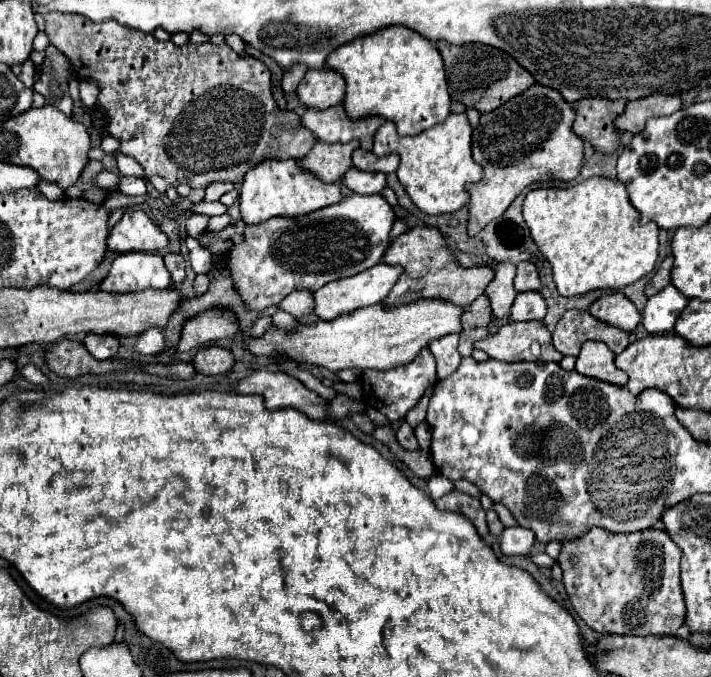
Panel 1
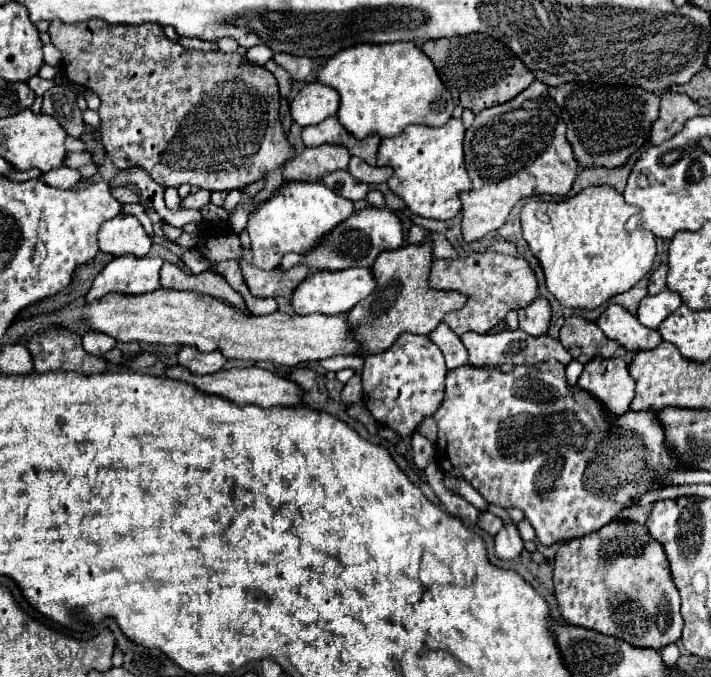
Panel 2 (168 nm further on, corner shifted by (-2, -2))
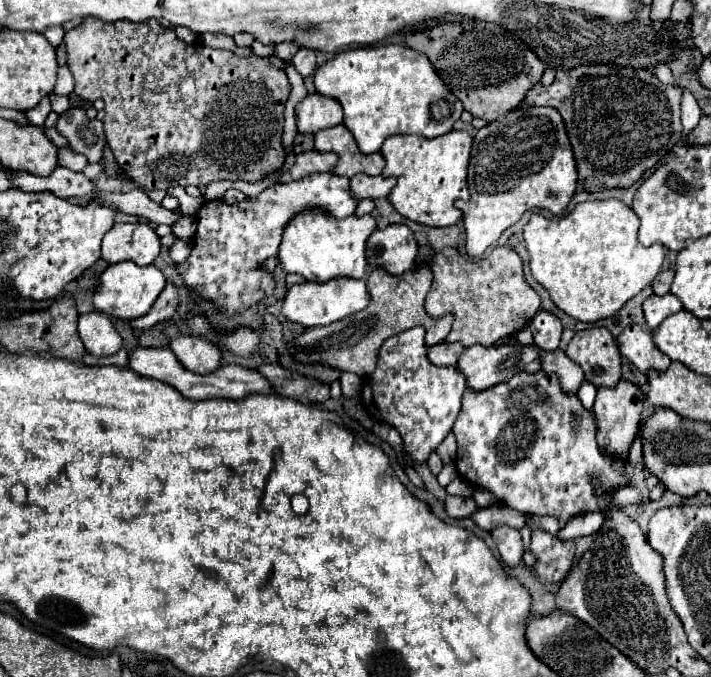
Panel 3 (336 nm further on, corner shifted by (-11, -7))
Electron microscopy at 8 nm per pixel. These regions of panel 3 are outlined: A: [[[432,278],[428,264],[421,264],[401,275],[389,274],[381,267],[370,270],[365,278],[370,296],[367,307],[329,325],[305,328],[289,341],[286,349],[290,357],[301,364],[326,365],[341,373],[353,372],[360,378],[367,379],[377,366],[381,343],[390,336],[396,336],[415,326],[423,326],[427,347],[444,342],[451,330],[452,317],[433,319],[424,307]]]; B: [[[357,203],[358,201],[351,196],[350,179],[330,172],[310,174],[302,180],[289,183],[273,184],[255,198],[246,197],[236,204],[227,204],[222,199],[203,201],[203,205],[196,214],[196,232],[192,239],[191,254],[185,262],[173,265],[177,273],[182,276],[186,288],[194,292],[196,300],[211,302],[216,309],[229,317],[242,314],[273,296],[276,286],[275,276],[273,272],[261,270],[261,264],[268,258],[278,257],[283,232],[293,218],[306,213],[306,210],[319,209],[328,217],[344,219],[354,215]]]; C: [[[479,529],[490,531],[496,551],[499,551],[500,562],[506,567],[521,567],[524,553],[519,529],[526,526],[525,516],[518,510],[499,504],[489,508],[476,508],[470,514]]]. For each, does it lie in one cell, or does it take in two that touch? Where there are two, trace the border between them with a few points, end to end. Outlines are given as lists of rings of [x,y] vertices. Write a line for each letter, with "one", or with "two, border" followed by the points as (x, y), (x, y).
A: one
B: one
C: two, border (489, 530), (496, 525), (508, 525), (518, 530)

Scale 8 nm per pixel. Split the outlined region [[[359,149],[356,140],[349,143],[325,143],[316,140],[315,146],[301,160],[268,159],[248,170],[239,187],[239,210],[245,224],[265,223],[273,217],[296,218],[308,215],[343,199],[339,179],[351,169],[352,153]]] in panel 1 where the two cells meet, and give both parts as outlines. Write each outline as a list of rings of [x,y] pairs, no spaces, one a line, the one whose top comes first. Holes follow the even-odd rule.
[[[316,140],[312,150],[299,160],[299,165],[302,170],[319,177],[320,181],[339,182],[344,173],[353,166],[352,153],[355,149],[359,149],[356,140],[336,144]]]
[[[268,159],[248,170],[239,187],[239,210],[245,224],[265,223],[273,217],[296,218],[308,215],[343,199],[341,184],[325,183],[313,173],[302,170],[297,159]]]

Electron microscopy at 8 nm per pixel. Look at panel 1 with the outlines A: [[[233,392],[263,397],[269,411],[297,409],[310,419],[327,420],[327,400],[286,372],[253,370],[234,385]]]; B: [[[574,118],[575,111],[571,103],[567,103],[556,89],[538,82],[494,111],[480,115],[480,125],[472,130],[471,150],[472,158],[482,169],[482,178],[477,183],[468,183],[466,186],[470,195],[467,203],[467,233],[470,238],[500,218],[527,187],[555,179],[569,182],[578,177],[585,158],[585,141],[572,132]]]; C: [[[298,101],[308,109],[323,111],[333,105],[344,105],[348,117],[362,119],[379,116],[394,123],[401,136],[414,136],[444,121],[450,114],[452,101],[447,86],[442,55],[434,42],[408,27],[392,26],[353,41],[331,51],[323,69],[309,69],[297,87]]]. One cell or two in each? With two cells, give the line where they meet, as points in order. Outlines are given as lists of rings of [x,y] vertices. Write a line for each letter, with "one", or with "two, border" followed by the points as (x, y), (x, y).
A: one
B: one
C: two, border (325, 67), (336, 70), (343, 78), (345, 89), (343, 98), (340, 101), (341, 103)

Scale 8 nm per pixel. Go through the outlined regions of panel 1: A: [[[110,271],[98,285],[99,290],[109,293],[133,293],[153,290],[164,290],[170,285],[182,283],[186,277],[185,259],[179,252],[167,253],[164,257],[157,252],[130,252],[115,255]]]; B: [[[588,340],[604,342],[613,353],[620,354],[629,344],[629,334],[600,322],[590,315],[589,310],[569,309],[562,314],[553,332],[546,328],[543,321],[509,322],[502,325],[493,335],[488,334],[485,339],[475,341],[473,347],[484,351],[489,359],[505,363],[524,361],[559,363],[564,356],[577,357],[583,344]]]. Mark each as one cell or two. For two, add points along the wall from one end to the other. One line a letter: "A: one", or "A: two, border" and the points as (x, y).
A: two, border (163, 257), (164, 266), (170, 276), (170, 284)
B: two, border (552, 332), (553, 345), (565, 355)

